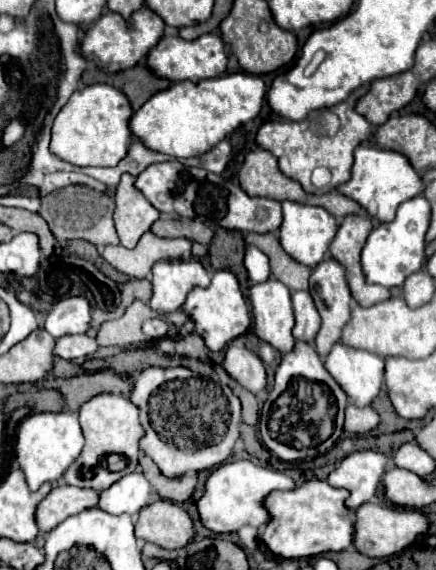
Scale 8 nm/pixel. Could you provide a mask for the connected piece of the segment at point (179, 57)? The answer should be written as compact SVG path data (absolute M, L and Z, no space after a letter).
M207 33L201 35L195 41L185 41L181 37L163 37L147 57L149 69L157 71L157 75L171 79L171 81L193 81L197 79L211 79L219 77L227 69L227 53L225 53L225 43L217 33Z

